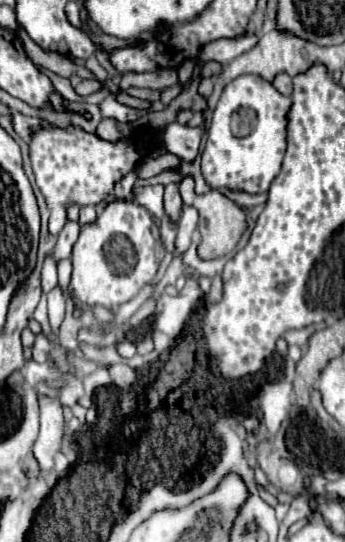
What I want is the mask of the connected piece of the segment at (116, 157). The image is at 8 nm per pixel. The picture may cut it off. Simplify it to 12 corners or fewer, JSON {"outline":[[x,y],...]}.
{"outline":[[81,129],[35,133],[37,187],[59,235],[71,201],[49,189],[105,199],[151,145],[109,143]]}

